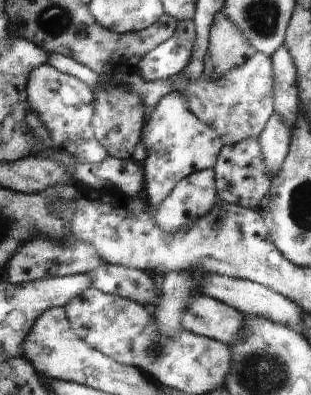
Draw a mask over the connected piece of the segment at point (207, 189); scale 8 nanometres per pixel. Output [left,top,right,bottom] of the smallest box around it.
[157,169,216,233]

